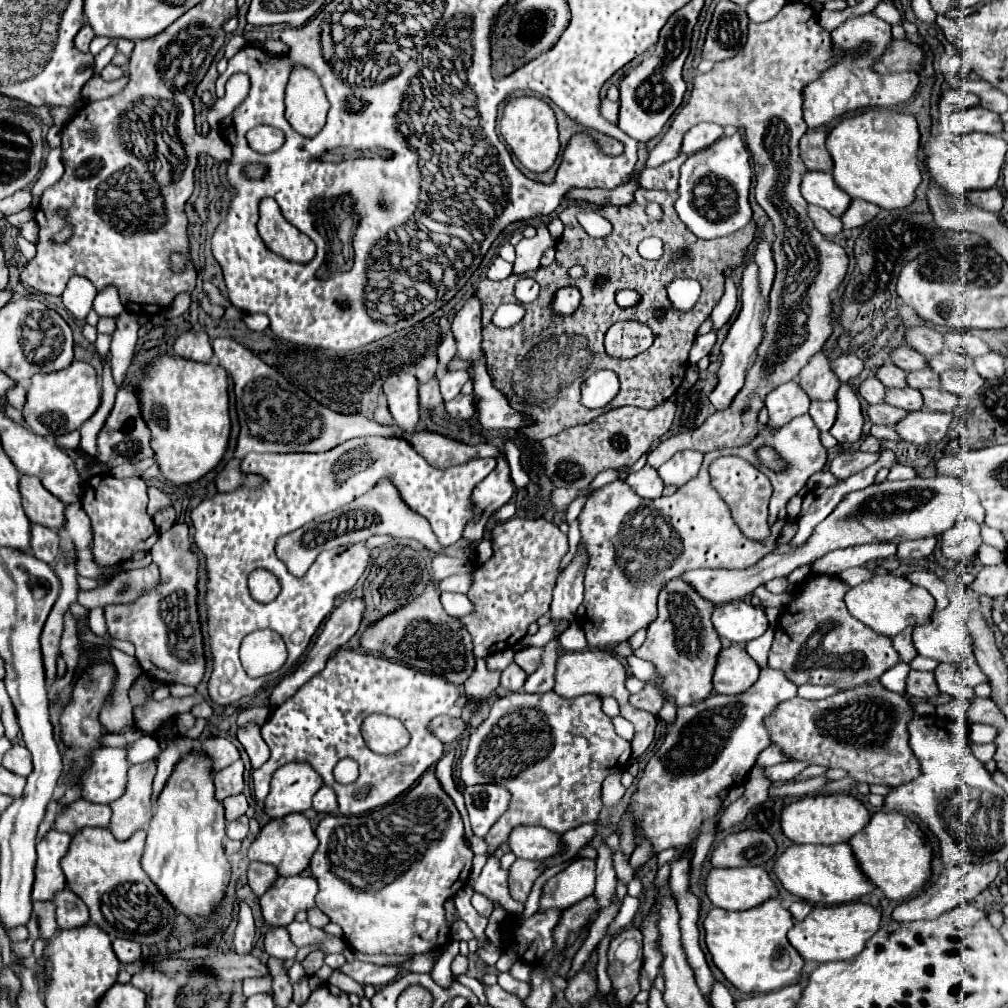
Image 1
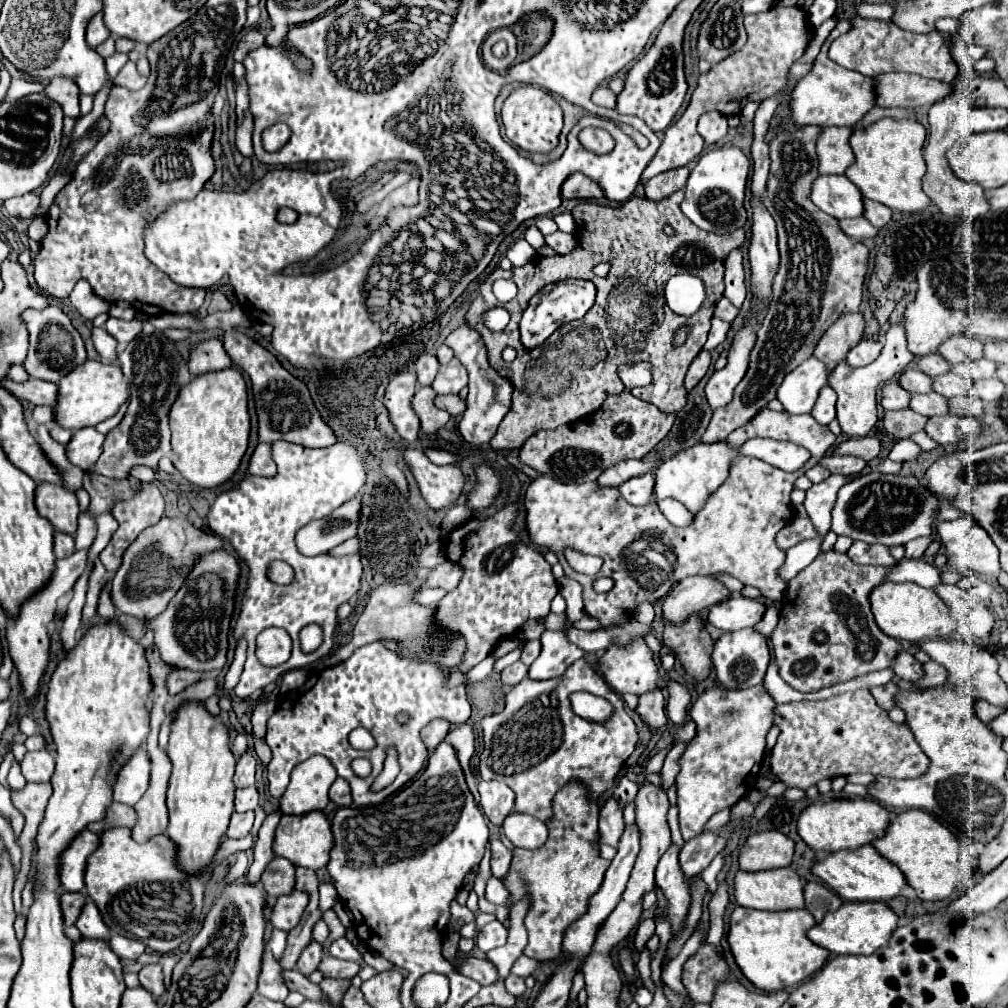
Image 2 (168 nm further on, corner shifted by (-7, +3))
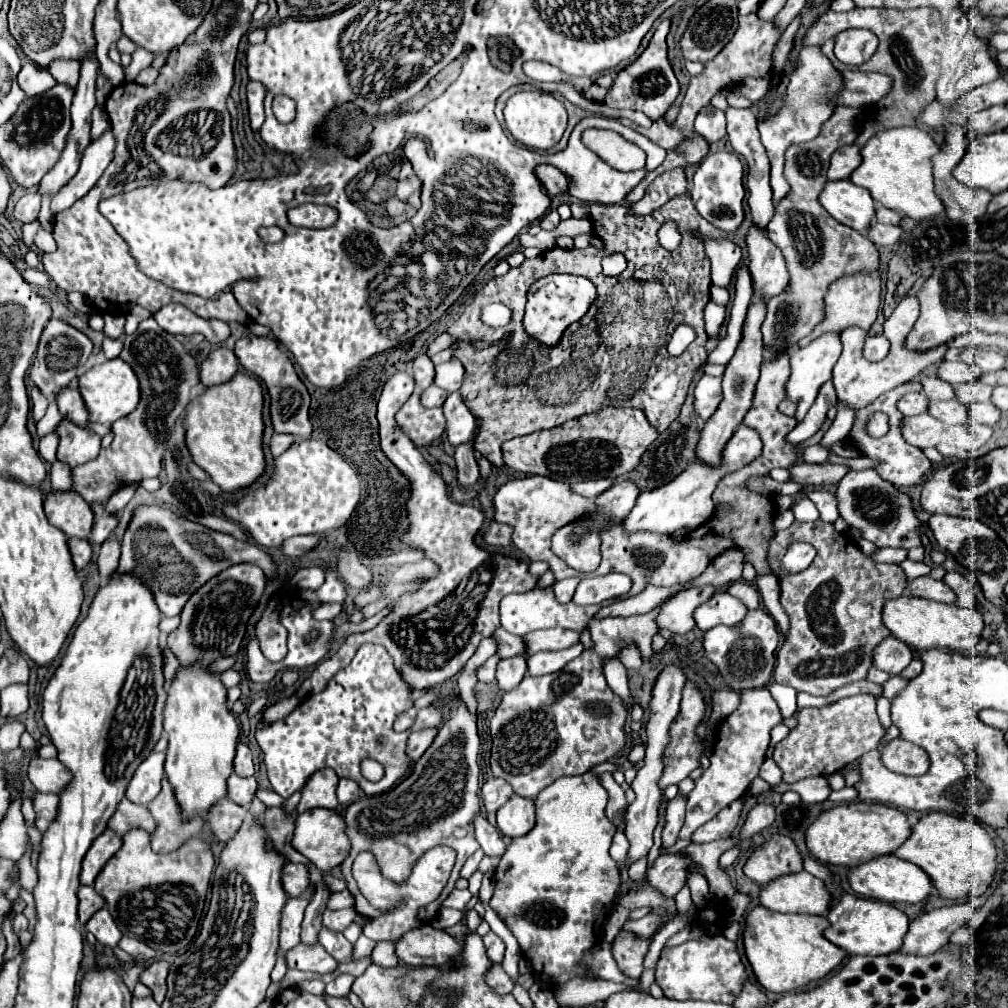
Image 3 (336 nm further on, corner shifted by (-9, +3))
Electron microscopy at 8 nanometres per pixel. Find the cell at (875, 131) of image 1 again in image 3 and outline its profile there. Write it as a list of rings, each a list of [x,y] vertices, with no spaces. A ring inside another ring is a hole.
[[[893,127],[875,133],[863,147],[863,163],[853,171],[851,181],[865,187],[871,197],[887,209],[893,209],[911,219],[929,219],[943,211],[943,203],[933,191],[933,175],[929,157],[939,147],[931,135],[919,127]]]

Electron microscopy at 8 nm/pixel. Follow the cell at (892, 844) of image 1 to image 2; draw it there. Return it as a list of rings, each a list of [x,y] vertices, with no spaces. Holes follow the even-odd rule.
[[[921,809],[903,811],[901,815],[897,815],[891,821],[885,837],[877,839],[873,847],[883,857],[897,863],[897,867],[907,877],[907,883],[917,891],[919,899],[925,899],[925,901],[947,899],[953,895],[953,891],[961,883],[969,884],[965,886],[965,890],[974,886],[975,861],[973,861],[971,848],[966,847],[961,858],[961,849],[963,849],[961,841],[947,827],[943,827],[935,817],[931,817]]]

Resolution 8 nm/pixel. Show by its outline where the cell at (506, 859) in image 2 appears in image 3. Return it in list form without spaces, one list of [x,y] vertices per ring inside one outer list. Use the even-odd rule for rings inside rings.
[[[479,813],[475,819],[475,837],[487,857],[503,857],[505,855],[507,845],[501,841],[497,829],[483,817],[483,813]]]

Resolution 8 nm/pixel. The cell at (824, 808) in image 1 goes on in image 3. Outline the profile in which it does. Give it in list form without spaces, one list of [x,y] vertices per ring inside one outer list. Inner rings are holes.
[[[865,801],[831,807],[823,811],[805,831],[807,849],[815,859],[827,865],[845,865],[845,867],[859,865],[877,855],[893,853],[909,835],[911,825],[905,813],[901,813],[895,807]]]

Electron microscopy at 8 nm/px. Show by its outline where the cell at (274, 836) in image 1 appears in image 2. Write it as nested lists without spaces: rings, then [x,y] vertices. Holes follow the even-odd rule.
[[[311,811],[305,815],[283,815],[281,817],[275,843],[273,843],[273,851],[279,857],[285,857],[295,865],[317,871],[329,863],[329,851],[333,849],[333,845],[335,841],[333,841],[329,819],[325,817],[323,811]]]

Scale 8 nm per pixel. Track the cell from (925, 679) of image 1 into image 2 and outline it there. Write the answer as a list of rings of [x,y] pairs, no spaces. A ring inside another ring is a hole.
[[[899,651],[893,659],[893,673],[905,681],[915,681],[923,675],[921,663],[907,651]]]

